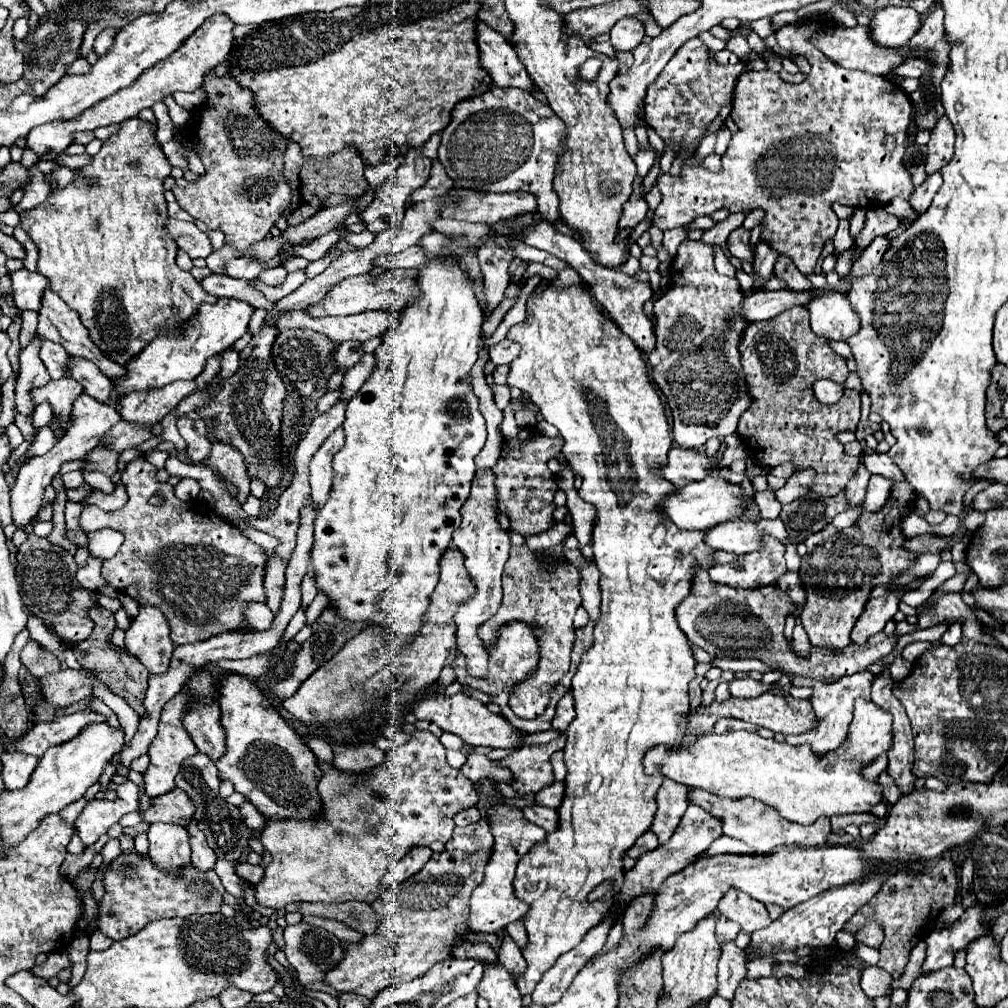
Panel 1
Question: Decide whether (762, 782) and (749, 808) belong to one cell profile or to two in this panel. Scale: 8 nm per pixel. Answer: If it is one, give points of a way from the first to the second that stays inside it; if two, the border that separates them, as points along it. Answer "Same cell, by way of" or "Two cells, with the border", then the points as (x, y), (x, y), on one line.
Two cells, with the border (699, 789), (721, 798), (733, 800), (743, 798), (757, 799), (759, 802), (773, 807), (773, 810), (776, 810), (784, 819), (803, 824)

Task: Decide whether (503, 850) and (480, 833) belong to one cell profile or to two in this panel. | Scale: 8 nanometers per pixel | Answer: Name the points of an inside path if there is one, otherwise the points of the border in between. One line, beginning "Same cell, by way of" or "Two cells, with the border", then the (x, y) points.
Two cells, with the border (467, 921), (470, 914), (469, 902), (472, 891), (484, 880), (486, 863), (488, 863), (492, 847), (494, 846), (490, 822), (486, 816)

